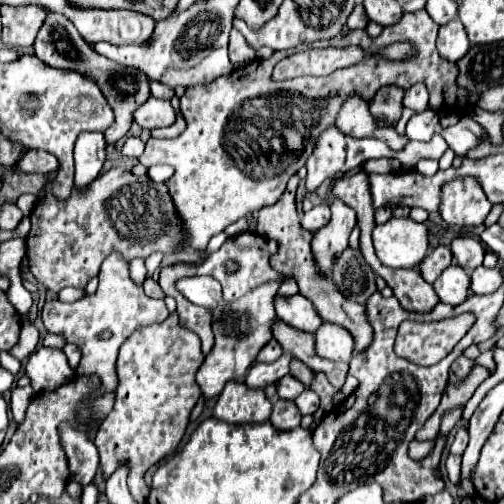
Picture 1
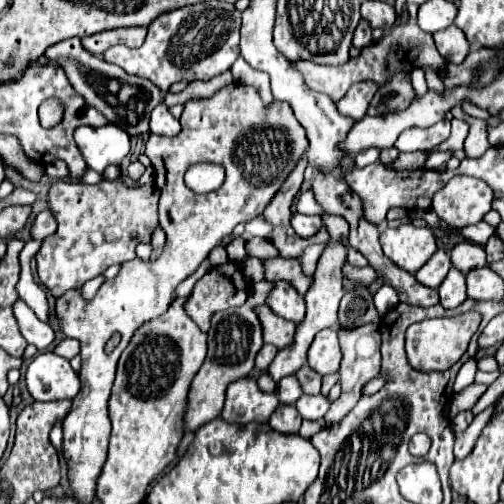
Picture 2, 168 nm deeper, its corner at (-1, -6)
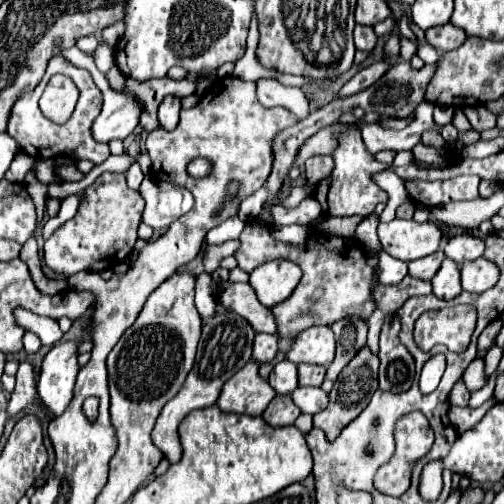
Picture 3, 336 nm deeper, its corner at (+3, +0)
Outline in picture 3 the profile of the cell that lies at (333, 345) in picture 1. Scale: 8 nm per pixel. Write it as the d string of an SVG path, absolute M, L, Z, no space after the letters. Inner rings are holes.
M311 326L303 330L291 350L287 352L287 360L293 364L321 364L329 366L335 356L335 336L329 326Z

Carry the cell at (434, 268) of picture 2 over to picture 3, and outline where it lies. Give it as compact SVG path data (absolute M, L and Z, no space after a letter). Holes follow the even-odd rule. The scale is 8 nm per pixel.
M437 250L435 254L429 254L421 260L409 262L409 276L415 276L415 278L421 278L421 280L431 280L435 276L435 272L439 270L443 258L445 258L443 250Z

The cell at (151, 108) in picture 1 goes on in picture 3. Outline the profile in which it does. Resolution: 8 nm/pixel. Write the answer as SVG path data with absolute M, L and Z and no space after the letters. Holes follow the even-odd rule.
M165 96L165 100L159 106L159 122L165 130L173 130L179 122L181 112L181 98L177 96Z

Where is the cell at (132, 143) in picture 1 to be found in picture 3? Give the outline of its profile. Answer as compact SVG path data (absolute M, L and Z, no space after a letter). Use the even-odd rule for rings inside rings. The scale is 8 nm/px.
M133 164L131 168L129 168L129 172L127 172L127 184L131 186L131 188L135 188L135 190L139 190L139 186L141 186L141 182L143 182L143 172L141 172L141 168L137 166L137 164Z

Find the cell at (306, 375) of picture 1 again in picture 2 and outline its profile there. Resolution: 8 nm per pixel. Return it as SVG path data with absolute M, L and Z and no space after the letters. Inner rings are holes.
M307 364L301 366L295 376L297 376L305 394L317 394L321 390L321 376L315 370L311 370Z

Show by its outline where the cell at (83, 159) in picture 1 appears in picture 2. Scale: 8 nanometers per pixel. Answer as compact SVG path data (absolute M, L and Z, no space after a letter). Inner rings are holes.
M113 124L101 128L79 126L75 130L75 142L87 168L99 174L105 172L109 164L121 164L121 160L129 154L129 136Z

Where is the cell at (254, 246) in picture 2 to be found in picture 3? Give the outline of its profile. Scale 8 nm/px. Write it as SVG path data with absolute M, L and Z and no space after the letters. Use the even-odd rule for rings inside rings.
M227 240L223 244L207 244L205 252L203 252L203 266L205 272L211 274L213 270L219 268L219 262L227 256L233 256L233 252L239 248L237 240Z

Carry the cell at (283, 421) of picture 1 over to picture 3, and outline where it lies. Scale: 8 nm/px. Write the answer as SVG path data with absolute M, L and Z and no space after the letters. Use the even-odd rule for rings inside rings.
M277 394L269 402L267 410L263 412L263 418L271 426L289 426L289 424L293 424L297 420L299 414L301 414L301 410L293 404L293 400L291 400L289 394L287 396L279 396Z

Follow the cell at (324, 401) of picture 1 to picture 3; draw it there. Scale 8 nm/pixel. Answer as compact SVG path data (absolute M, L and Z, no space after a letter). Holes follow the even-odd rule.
M339 320L331 326L337 338L337 354L331 366L327 368L327 378L325 380L337 380L339 372L349 364L349 360L365 346L367 340L367 324L363 320Z

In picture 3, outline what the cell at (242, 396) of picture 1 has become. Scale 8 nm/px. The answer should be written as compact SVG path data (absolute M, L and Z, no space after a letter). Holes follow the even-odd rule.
M251 360L225 382L217 406L223 412L261 416L273 396L275 390L259 376L259 364Z

